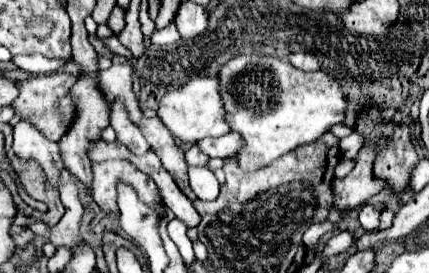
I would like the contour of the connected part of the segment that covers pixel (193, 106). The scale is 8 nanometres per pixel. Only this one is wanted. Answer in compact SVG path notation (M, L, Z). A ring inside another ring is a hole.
M207 77L193 79L191 83L165 93L157 105L157 117L171 131L173 137L189 145L195 145L199 139L205 139L205 137L225 135L229 131L229 125L225 123L223 99L219 95L219 81L215 77L213 79L207 79Z

